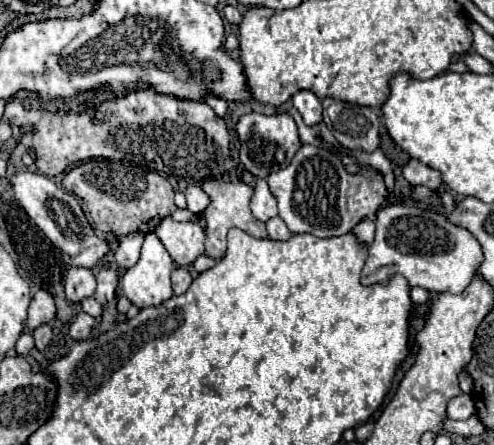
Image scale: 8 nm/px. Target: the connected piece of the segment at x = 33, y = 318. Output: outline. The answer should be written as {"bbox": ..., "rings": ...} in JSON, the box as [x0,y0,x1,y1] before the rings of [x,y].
{"bbox":[27,290,55,330],"rings":[[[37,290],[29,304],[27,328],[35,330],[39,324],[51,324],[55,318],[55,302],[47,290]]]}

